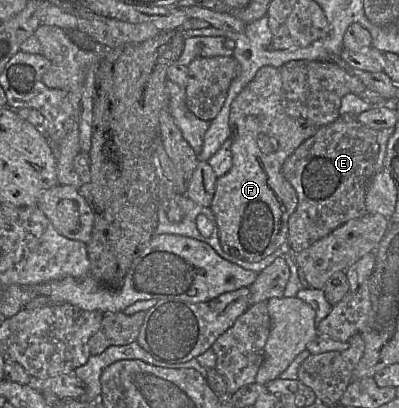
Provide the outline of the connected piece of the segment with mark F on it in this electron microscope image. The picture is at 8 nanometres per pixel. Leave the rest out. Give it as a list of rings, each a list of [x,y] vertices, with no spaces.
[[[273,66],[261,67],[257,71],[254,78],[242,89],[242,91],[233,100],[230,107],[229,126],[231,129],[232,139],[231,146],[232,166],[226,174],[219,178],[217,177],[215,193],[210,208],[216,218],[219,242],[223,250],[236,258],[246,260],[248,262],[256,262],[269,256],[270,254],[275,252],[280,246],[287,243],[288,220],[290,215],[294,212],[294,210],[297,207],[298,197],[295,189],[284,178],[282,173],[282,166],[286,159],[296,150],[296,148],[306,139],[313,136],[320,127],[316,126],[313,123],[309,123],[306,120],[293,118],[285,112],[282,106],[282,79],[280,75],[280,70],[279,68]]]

